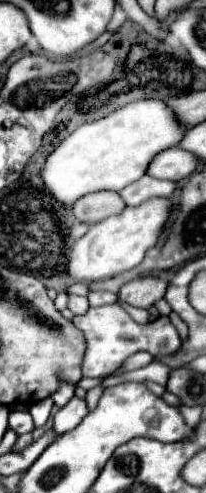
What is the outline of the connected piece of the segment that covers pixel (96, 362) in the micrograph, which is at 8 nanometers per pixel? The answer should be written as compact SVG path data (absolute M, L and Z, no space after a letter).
M117 303L113 305L103 305L103 307L93 307L85 315L75 315L73 325L85 333L87 339L87 351L83 357L83 375L85 377L107 377L115 373L121 363L137 353L137 351L147 351L153 357L159 355L171 355L181 347L181 337L169 317L159 317L153 323L141 325L131 319L131 315Z

